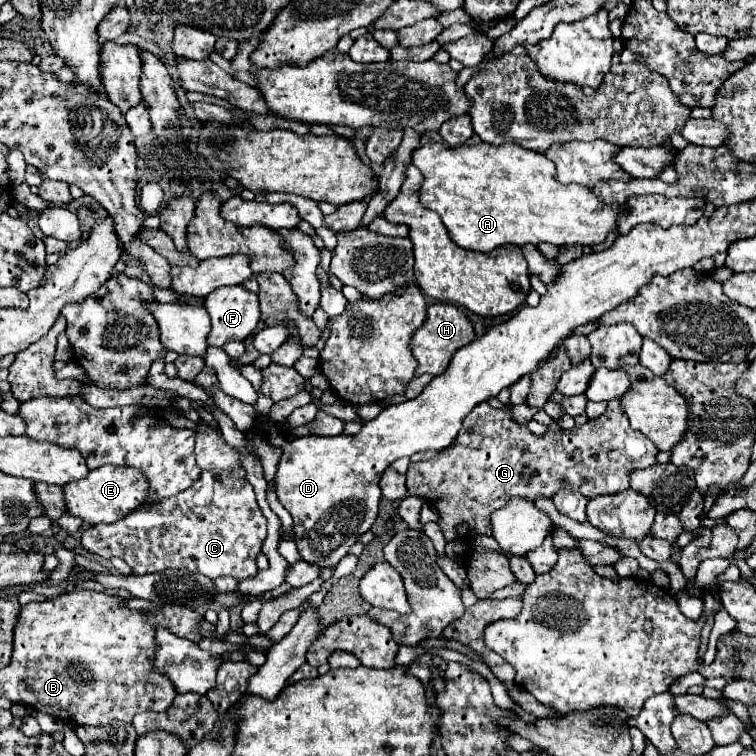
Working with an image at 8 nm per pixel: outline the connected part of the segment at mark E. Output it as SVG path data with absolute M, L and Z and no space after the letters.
M98 467L88 473L82 481L72 481L72 485L64 487L68 513L84 519L90 525L96 523L114 523L126 517L130 511L138 509L146 503L148 497L148 479L142 471L130 467Z

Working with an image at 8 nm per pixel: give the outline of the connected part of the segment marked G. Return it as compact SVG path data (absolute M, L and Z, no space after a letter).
M614 399L608 403L608 409L596 417L588 419L586 425L574 427L570 431L546 431L544 435L534 435L526 425L518 425L510 411L494 409L488 403L478 405L470 417L464 419L462 429L456 437L456 445L444 449L436 457L420 463L410 463L406 471L406 487L410 495L424 495L438 511L440 529L446 541L456 539L460 525L466 525L472 535L492 535L490 515L506 505L514 495L540 495L552 497L560 489L578 491L588 499L598 495L614 495L630 487L630 473L636 469L646 469L656 463L658 447L636 429L630 427L626 413L620 407L620 401Z

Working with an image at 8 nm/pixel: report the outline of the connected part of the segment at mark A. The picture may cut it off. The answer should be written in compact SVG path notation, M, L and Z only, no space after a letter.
M428 143L418 147L412 153L412 163L422 171L424 183L420 189L420 201L436 211L446 225L450 237L464 249L482 251L488 253L502 245L538 245L542 241L552 245L594 245L604 243L608 233L618 231L618 217L626 213L626 205L616 203L604 203L598 199L598 195L578 183L562 185L554 179L556 165L540 153L526 151L520 145L504 143L504 145L490 145L490 143L478 143L472 147L460 145L460 147L448 147L446 143Z

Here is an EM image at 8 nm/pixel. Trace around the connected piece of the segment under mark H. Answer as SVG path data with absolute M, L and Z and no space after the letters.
M434 303L428 307L428 319L426 323L414 333L412 337L412 353L418 361L418 369L416 375L422 373L430 373L430 375L440 375L446 371L452 355L468 345L470 341L474 341L474 327L470 323L470 319L464 315L464 311L460 311L458 307L450 305L450 303Z

